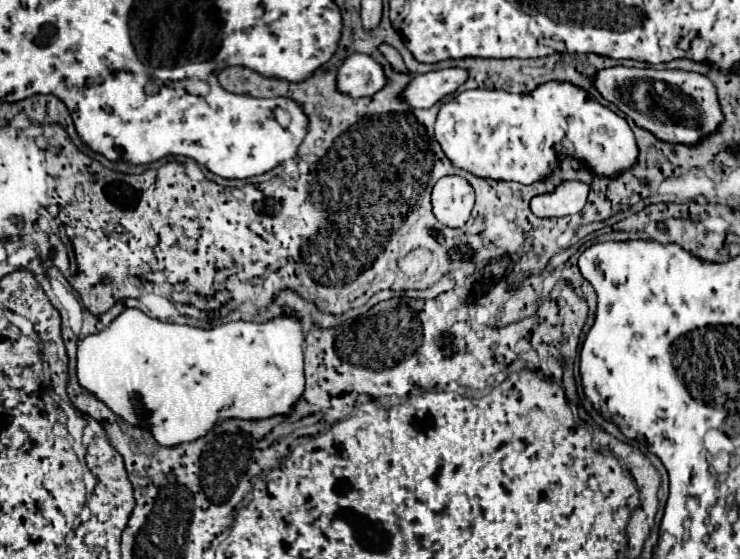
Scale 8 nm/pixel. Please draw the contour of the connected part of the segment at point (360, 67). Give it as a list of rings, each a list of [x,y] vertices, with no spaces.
[[[367,54],[349,56],[337,72],[337,88],[349,96],[373,96],[387,84],[381,64]]]

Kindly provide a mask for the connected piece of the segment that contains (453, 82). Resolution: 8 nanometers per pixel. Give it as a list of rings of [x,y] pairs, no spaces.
[[[447,68],[435,70],[421,76],[415,76],[405,88],[403,96],[415,108],[431,108],[445,96],[453,94],[463,82],[467,82],[469,72],[465,68]]]

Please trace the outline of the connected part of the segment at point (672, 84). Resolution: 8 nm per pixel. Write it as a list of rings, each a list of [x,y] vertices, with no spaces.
[[[615,66],[599,70],[595,86],[605,100],[613,102],[623,114],[633,118],[637,126],[653,132],[663,142],[695,144],[699,138],[715,132],[723,122],[713,82],[697,72]]]

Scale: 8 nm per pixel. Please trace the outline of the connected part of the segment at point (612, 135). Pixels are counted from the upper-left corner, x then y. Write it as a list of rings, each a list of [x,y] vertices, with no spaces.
[[[557,80],[545,82],[533,92],[525,94],[511,94],[505,90],[465,90],[441,106],[435,122],[435,138],[455,166],[481,178],[513,180],[521,184],[531,184],[551,174],[551,170],[557,166],[559,154],[585,160],[591,172],[599,176],[617,176],[637,162],[637,144],[627,120],[589,98],[583,88]]]

